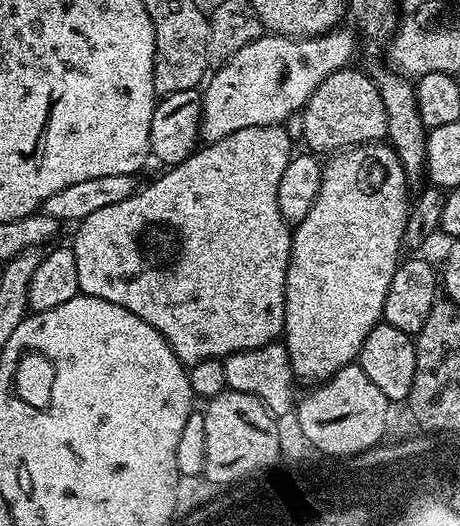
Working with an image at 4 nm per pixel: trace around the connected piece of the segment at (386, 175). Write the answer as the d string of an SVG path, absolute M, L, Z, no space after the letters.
M374 141L370 144L344 148L332 153L326 159L321 176L321 186L317 192L317 200L313 200L313 206L309 208L309 214L305 220L301 220L294 227L291 236L291 263L287 266L287 279L285 280L285 324L282 337L285 339L287 355L291 358L291 367L296 379L303 378L310 384L318 384L331 378L345 366L352 365L358 359L361 352L361 344L365 344L365 336L373 327L378 326L383 317L383 305L385 304L385 292L389 292L389 280L393 280L393 272L399 267L401 255L399 245L403 242L403 233L407 230L407 177L401 168L401 160L397 160L395 151L390 145L382 141Z

